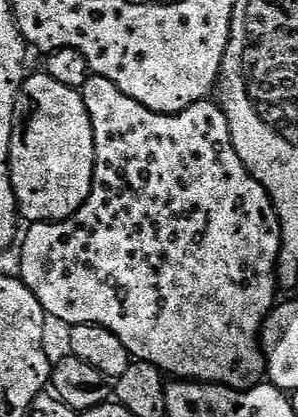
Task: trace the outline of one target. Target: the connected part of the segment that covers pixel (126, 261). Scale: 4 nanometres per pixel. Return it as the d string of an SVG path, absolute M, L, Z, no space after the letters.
M92 76L82 85L84 108L90 113L94 137L94 179L84 205L62 222L36 222L27 225L26 239L20 242L22 283L40 300L42 309L51 318L64 320L70 326L103 326L120 336L131 359L152 364L163 375L174 380L204 382L227 386L230 390L251 390L263 381L266 360L262 357L260 335L262 324L276 305L276 267L282 250L282 229L270 193L250 175L232 144L226 114L214 100L193 102L178 114L158 114L144 104L132 100L112 80Z

